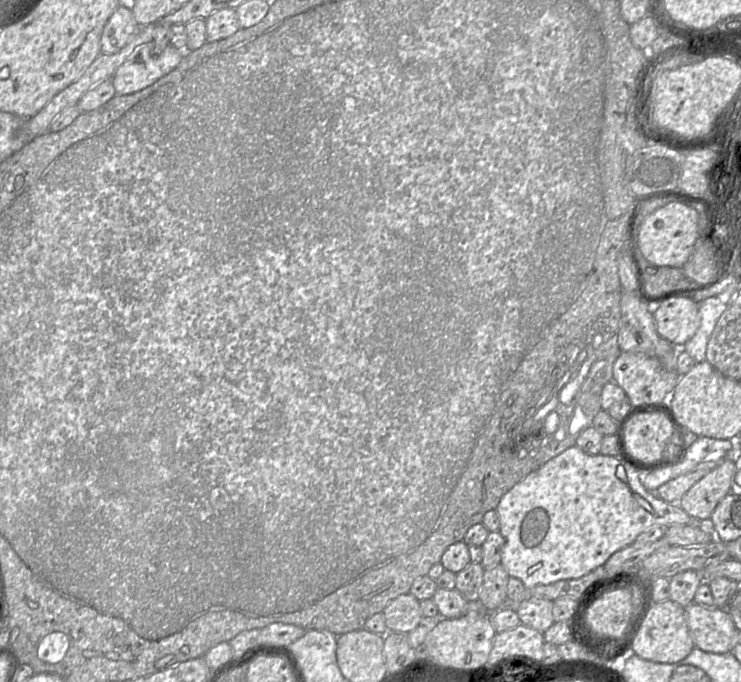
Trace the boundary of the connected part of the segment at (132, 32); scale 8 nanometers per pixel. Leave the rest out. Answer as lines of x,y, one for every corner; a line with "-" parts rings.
119,6
106,22
101,34
101,53
119,52
139,31
132,9

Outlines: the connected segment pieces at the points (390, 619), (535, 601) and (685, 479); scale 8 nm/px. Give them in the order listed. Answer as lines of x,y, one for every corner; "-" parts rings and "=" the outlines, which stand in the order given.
410,593
390,601
383,614
389,632
409,634
424,621
420,601
=
532,597
520,604
510,604
508,607
514,607
520,621
525,626
544,633
554,623
554,601
=
721,461
701,462
689,472
661,485
655,491
649,491
654,496
669,502
678,503
684,494
702,477
716,468

